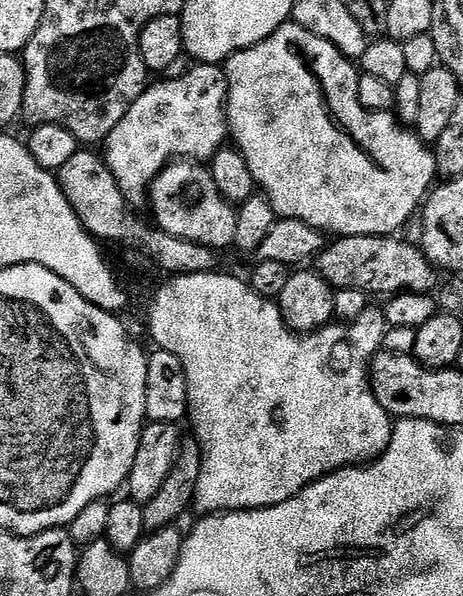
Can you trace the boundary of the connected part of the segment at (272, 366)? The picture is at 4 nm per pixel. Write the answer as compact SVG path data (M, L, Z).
M213 271L211 273L186 273L183 275L173 276L171 279L165 280L164 284L168 287L168 305L160 305L160 301L156 302L156 309L147 306L146 317L148 318L148 329L152 332L152 337L157 342L159 348L170 351L174 355L178 355L178 359L184 364L186 371L186 383L188 384L188 412L190 414L190 422L196 428L196 437L200 440L199 456L202 457L202 471L198 475L198 487L196 488L196 500L194 509L197 514L211 515L214 513L227 513L234 509L265 509L271 505L277 505L283 501L288 501L291 497L296 497L304 490L305 487L312 484L314 481L320 480L321 477L327 477L329 473L335 473L337 469L347 469L349 465L358 465L376 460L381 457L388 449L388 444L392 442L392 427L394 424L393 418L384 410L382 403L378 403L378 399L372 393L372 383L370 380L370 359L381 352L384 344L384 334L386 332L386 322L383 316L377 317L360 317L353 325L336 325L337 323L329 323L323 329L317 329L315 333L307 335L297 335L293 330L289 329L284 323L284 316L280 314L279 304L275 300L264 297L252 289L247 280L239 281L236 277L231 277L228 273L220 273L221 271Z

